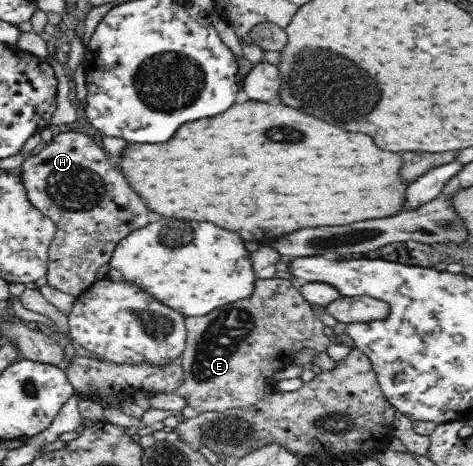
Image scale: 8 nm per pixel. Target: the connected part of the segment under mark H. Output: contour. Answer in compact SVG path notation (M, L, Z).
M73 129L54 136L36 155L26 158L19 166L18 177L28 201L40 213L49 217L57 229L48 249L48 271L46 286L76 298L92 288L97 272L107 265L120 240L128 233L150 223L148 209L122 177L114 164L114 159L105 150L82 132Z

